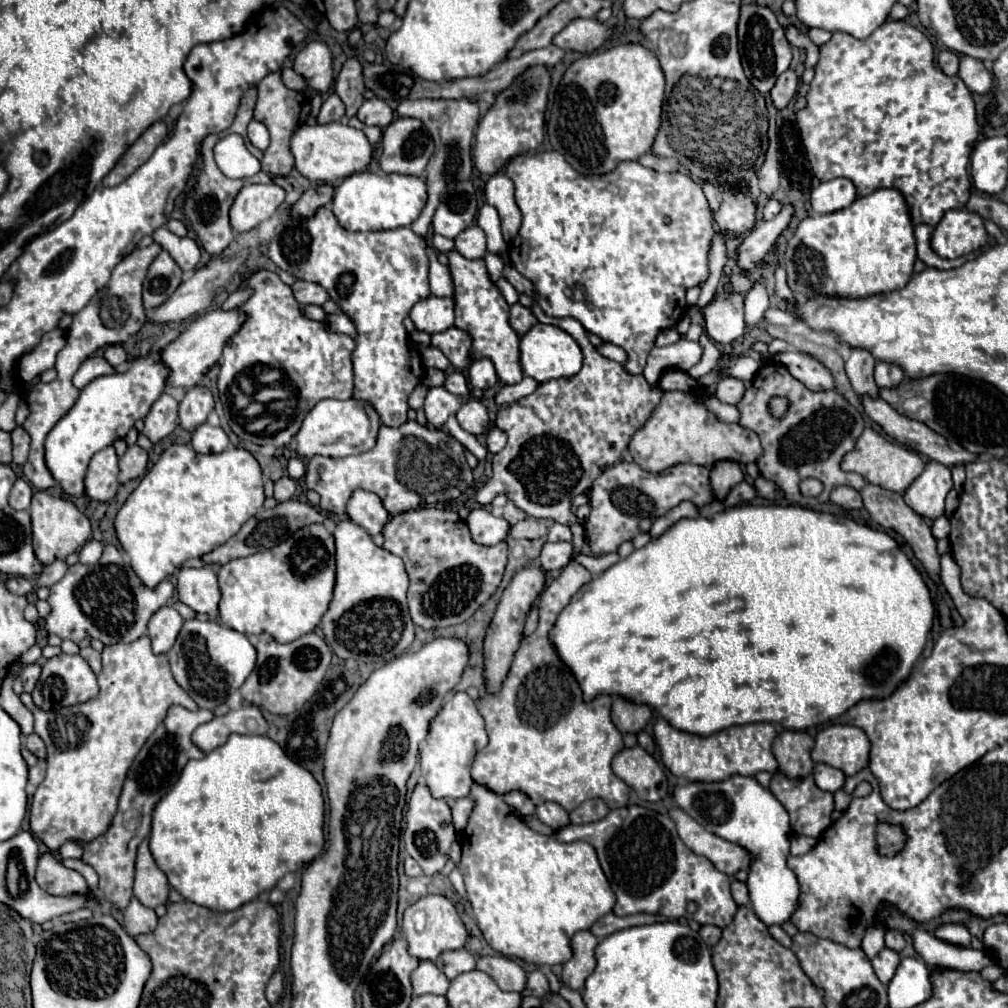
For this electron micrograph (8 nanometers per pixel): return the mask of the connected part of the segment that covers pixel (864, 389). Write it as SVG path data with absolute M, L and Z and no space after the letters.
M852 349L850 359L846 361L846 375L856 391L856 395L868 395L872 399L878 399L878 385L874 381L874 367L876 359L866 353L866 349Z

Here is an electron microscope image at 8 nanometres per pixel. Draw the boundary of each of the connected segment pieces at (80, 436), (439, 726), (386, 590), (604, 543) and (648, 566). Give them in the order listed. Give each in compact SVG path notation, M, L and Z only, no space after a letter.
M160 351L156 353L148 353L146 357L138 357L132 361L132 367L124 373L112 373L112 375L104 375L104 377L96 377L94 381L90 381L82 391L78 401L74 403L74 407L54 425L54 429L48 433L46 437L46 447L44 447L44 459L46 459L46 467L50 469L52 477L60 483L62 493L66 493L68 497L80 497L84 495L84 477L86 477L86 469L88 463L92 459L94 453L98 453L104 447L110 447L114 441L124 439L126 433L134 427L134 423L138 419L144 419L150 411L150 407L154 405L154 401L164 393L166 389L166 379L168 379L170 369L162 363L160 359Z
M454 693L444 703L438 717L430 723L430 737L426 737L426 743L422 745L422 753L420 753L422 777L430 793L436 799L466 797L474 783L470 777L470 765L474 761L476 751L486 747L486 743L488 743L488 735L484 729L482 715L476 709L476 703L466 693Z
M344 519L334 529L336 539L336 585L328 611L322 617L322 631L326 643L340 659L354 659L358 663L386 663L402 655L414 641L414 623L408 615L406 591L408 573L398 555L374 545L372 537L354 521Z
M620 461L606 467L590 489L590 515L584 521L586 539L594 555L616 551L620 543L632 541L638 533L644 533L652 523L666 515L682 501L692 501L696 507L704 507L714 501L710 489L710 469L700 465L674 465L662 473L648 473L636 463Z
M740 505L716 513L712 519L680 519L660 537L650 539L640 549L634 549L626 559L614 563L572 595L548 637L562 663L576 677L584 701L592 701L600 695L616 695L628 699L630 703L644 703L656 709L676 729L708 737L732 725L756 721L804 731L812 729L812 725L816 727L832 717L844 715L862 699L888 697L912 673L912 667L926 645L926 633L932 627L932 617L934 607L924 579L896 545L896 541L884 531L858 525L848 517L844 519L840 515L820 513L798 505Z

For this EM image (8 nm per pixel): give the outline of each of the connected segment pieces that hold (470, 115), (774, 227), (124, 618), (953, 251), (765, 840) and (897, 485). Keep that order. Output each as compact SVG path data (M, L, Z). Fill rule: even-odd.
M410 99L410 101L400 101L396 107L396 113L400 117L414 117L420 119L426 129L430 131L434 139L434 153L430 157L430 163L426 167L426 179L428 179L428 203L422 209L420 217L412 223L414 233L426 235L428 227L432 223L434 209L438 207L438 201L442 193L448 193L450 189L456 187L458 181L466 181L472 175L472 137L474 129L480 119L480 109L472 101L438 101L438 99Z
M782 205L782 211L770 219L762 221L758 227L754 227L742 241L738 249L738 263L736 265L746 265L746 261L758 261L758 257L766 257L778 235L788 227L788 223L794 217L794 205Z
M106 545L100 561L92 565L76 563L68 567L66 575L50 589L48 603L52 613L46 617L46 631L60 639L72 639L80 643L86 637L100 639L106 645L132 643L146 633L150 617L174 599L174 585L162 581L156 589L148 589L128 559L114 547Z
M966 209L948 211L936 225L932 235L932 249L944 259L956 259L978 251L988 243L984 219Z
M734 775L722 783L688 783L678 785L674 799L692 819L696 819L706 831L742 845L754 853L754 865L748 873L750 903L756 917L764 925L782 925L790 919L790 913L798 907L798 881L790 869L786 869L786 857L790 847L790 821L784 805L762 787L754 777Z
M866 427L864 433L858 437L856 447L850 453L846 453L846 457L842 461L842 469L860 473L872 485L902 493L924 471L924 461L920 459L920 455L916 451L912 451L904 445L898 445L898 443L892 443L886 437L882 437L880 433L876 433L872 427Z

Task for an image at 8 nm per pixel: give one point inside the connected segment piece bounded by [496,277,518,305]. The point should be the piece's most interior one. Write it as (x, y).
(510, 294)

